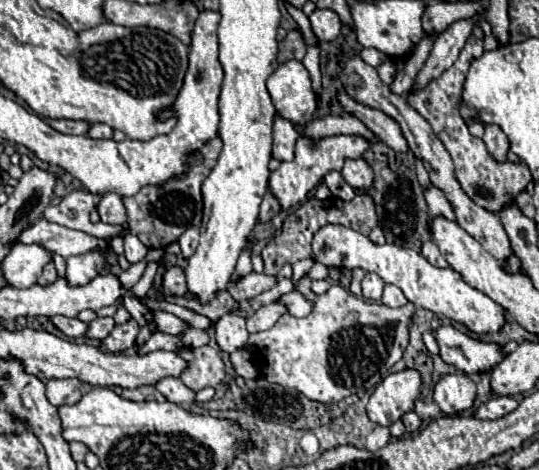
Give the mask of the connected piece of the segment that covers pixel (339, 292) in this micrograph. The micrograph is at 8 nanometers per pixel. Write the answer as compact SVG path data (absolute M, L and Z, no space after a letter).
M305 277L299 281L297 287L299 293L313 305L311 313L301 319L285 313L271 329L249 335L247 347L251 349L253 359L261 363L261 371L265 379L281 387L297 389L305 397L319 403L337 403L357 393L361 387L373 389L389 373L389 369L403 357L403 351L409 345L409 325L415 313L415 305L407 303L403 307L391 309L383 303L363 301L355 297L351 291L343 289L341 285L331 285L327 293L317 295L311 291L311 281Z

